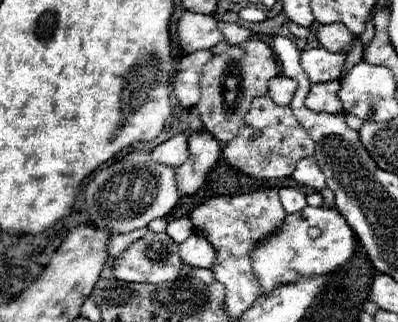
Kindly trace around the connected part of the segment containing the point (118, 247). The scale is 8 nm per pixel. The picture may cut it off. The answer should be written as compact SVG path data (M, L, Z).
M140 228L140 230L128 232L128 234L116 234L116 236L112 236L112 242L110 242L110 258L108 258L106 266L112 266L114 260L118 258L118 254L122 254L134 240L142 238L146 232L148 232L148 228Z

